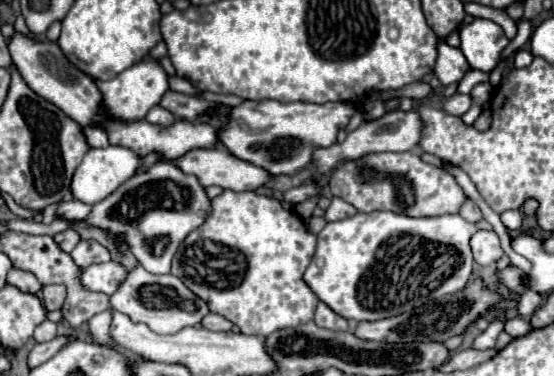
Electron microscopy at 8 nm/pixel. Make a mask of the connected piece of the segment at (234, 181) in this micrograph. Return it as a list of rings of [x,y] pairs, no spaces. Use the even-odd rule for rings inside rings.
[[[209,148],[209,150],[191,150],[179,160],[173,160],[177,168],[185,174],[193,174],[199,178],[203,186],[221,186],[231,188],[235,192],[257,190],[267,184],[273,176],[251,162],[241,162],[225,148]]]

